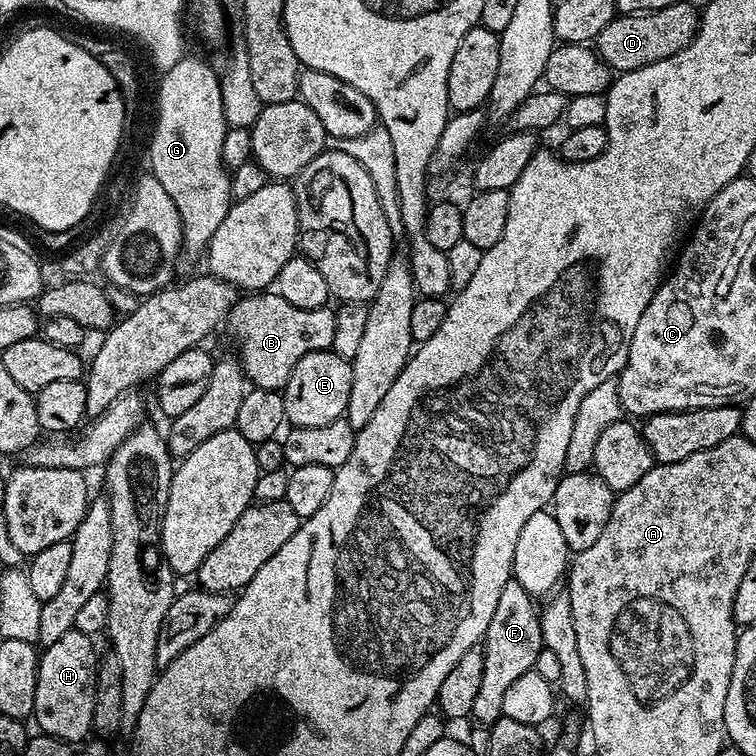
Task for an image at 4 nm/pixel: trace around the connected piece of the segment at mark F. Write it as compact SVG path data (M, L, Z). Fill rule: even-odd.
M515 578L508 580L506 586L502 586L494 618L490 618L490 626L482 641L482 682L478 686L478 695L474 698L471 719L484 726L495 723L502 716L502 698L506 689L515 680L522 678L522 674L535 669L538 654L544 648L537 601L529 592L522 590Z

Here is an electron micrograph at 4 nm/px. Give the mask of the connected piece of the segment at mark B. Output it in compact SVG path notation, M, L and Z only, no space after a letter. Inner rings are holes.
M260 290L255 294L244 294L237 299L232 309L228 312L226 328L232 331L236 344L240 347L238 363L244 370L245 376L257 388L283 389L287 384L294 366L306 354L311 352L326 352L331 349L334 342L334 318L335 311L325 306L318 310L298 310L298 306L286 302L286 298L279 296L275 290Z

